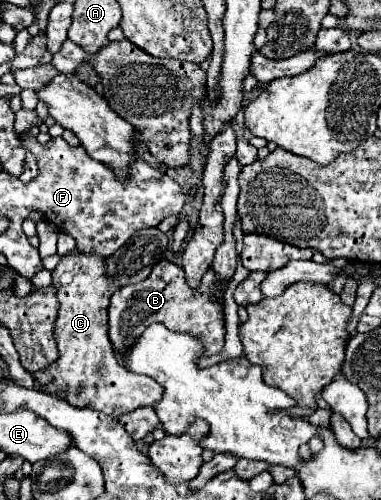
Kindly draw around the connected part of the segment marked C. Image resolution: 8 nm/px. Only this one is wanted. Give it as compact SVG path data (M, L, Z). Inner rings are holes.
M79 253L65 255L53 271L53 287L59 299L59 315L55 321L55 341L59 359L33 373L37 387L49 395L69 401L73 407L89 407L111 417L119 417L137 407L153 407L161 395L163 387L147 375L127 371L115 357L109 327L107 309L109 297L119 285L105 277L103 257Z

